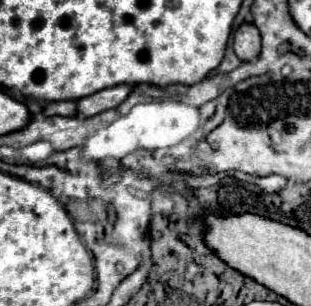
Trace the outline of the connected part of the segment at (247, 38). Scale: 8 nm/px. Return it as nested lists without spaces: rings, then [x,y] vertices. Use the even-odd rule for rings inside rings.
[[[242,23],[236,29],[234,51],[242,61],[252,61],[260,55],[260,31],[254,23]]]

